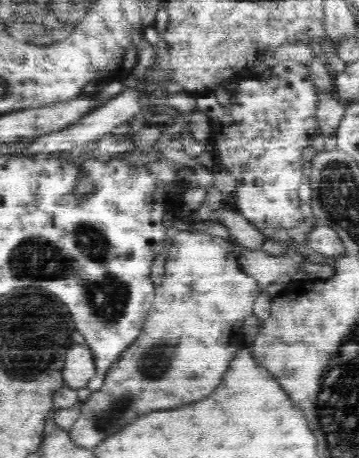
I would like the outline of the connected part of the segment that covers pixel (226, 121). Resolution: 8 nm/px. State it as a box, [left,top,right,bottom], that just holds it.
[196,59,320,237]

